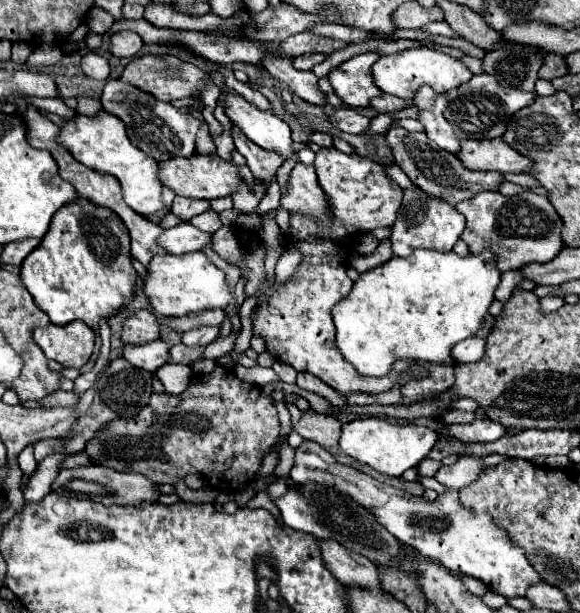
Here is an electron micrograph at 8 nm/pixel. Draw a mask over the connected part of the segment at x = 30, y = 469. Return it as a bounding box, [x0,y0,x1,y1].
[18,444,38,475]

